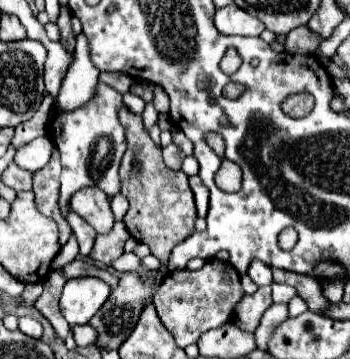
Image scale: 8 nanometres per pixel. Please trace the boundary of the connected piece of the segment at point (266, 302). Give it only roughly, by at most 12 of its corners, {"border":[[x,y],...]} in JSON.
{"border":[[270,288],[244,296],[232,314],[232,322],[254,332],[266,308]]}

